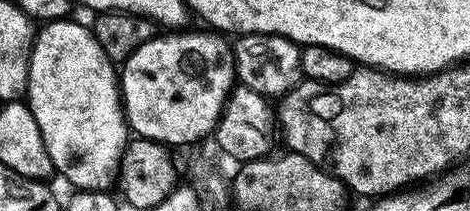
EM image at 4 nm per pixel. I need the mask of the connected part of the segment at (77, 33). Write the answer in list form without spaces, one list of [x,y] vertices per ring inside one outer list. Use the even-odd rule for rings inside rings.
[[[73,20],[46,21],[36,30],[29,64],[27,104],[31,115],[35,115],[35,123],[39,123],[39,131],[43,131],[43,143],[47,143],[47,155],[51,155],[54,170],[62,173],[74,185],[74,190],[105,191],[112,181],[114,184],[118,180],[121,156],[131,140],[131,130],[125,120],[115,62],[99,47],[92,28]]]

